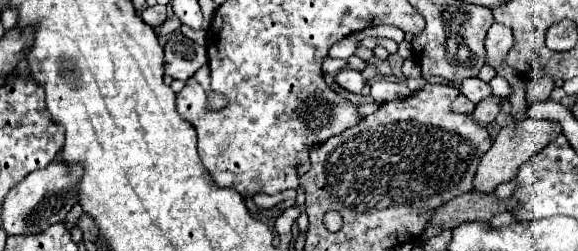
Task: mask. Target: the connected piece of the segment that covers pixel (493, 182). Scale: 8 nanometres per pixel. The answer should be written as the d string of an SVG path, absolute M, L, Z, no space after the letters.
M527 117L525 121L519 123L511 123L507 127L503 127L497 135L497 139L493 141L491 149L481 157L481 163L477 167L477 175L473 179L473 191L477 193L493 193L497 185L507 183L509 179L515 177L517 169L521 167L521 163L525 163L531 155L535 155L539 149L543 149L553 135L557 135L561 131L559 123L553 121L537 121Z

